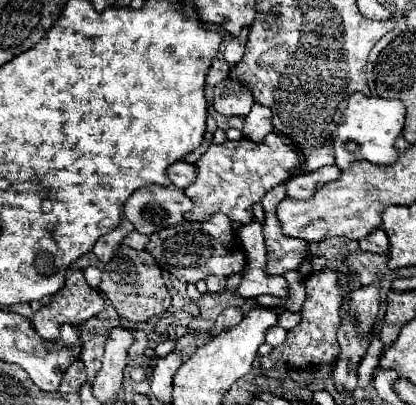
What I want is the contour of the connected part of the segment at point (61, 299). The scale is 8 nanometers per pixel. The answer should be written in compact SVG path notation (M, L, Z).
M68 271L64 287L54 297L50 297L50 301L42 309L36 311L36 315L32 317L32 325L34 325L36 333L40 337L44 337L44 340L56 341L59 338L60 327L64 323L68 323L68 325L82 325L86 319L96 317L102 311L104 311L104 299L98 293L98 289L94 289L94 287L90 287L86 283L82 271Z

